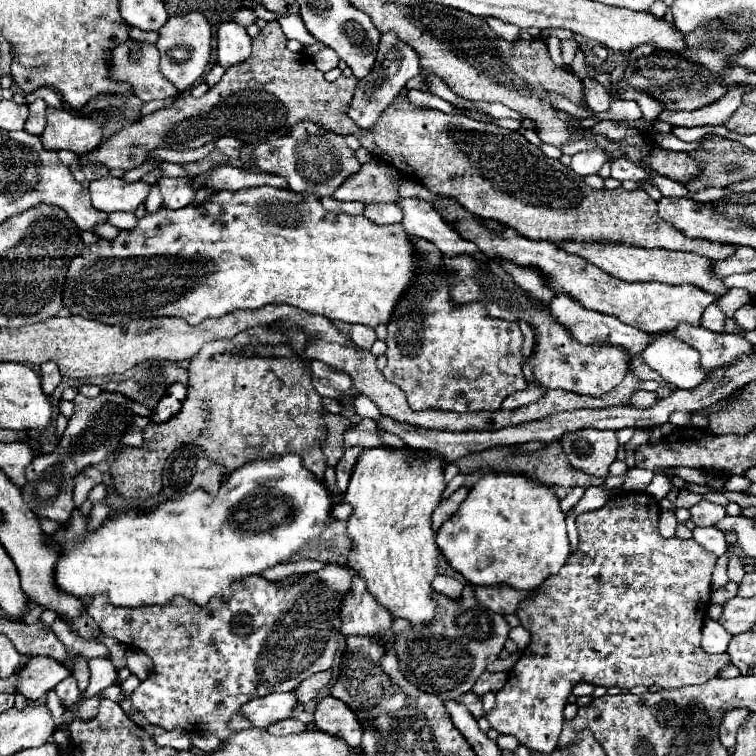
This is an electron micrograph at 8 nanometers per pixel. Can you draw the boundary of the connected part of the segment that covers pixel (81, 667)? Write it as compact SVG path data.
M82 657L76 659L76 665L74 665L74 671L72 671L72 677L78 681L78 691L84 695L84 691L86 691L86 687L88 687L88 679L90 679L90 671L88 671L86 659L82 659Z

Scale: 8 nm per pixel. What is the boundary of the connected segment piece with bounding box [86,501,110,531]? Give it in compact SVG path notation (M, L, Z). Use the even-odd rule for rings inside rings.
M106 501L96 503L90 511L90 521L86 523L86 529L90 529L90 531L98 529L98 525L102 525L102 521L108 517L108 511L110 511L110 505Z

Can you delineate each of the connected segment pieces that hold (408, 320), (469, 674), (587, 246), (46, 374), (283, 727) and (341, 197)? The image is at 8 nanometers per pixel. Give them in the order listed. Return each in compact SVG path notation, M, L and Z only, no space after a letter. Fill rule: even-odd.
M414 239L414 249L422 255L418 281L412 285L410 293L404 295L400 305L396 307L390 323L388 323L388 365L384 369L384 377L398 385L414 411L424 409L442 409L456 413L476 413L476 411L498 411L502 401L516 391L526 389L526 379L522 375L522 331L516 323L504 319L488 317L484 305L466 303L454 305L450 299L450 285L446 277L440 273L442 269L442 253L436 245Z
M470 585L464 587L460 599L450 599L438 591L434 591L434 599L438 601L434 621L426 623L420 631L410 629L408 621L392 617L392 631L396 631L394 647L400 671L414 687L450 701L468 693L486 665L498 659L510 627L502 615L478 603Z
M566 241L560 247L568 253L588 259L590 263L602 267L606 273L614 275L620 281L628 281L628 283L660 281L660 283L668 283L668 285L688 283L688 285L694 285L708 293L714 293L718 299L728 293L728 287L724 285L724 277L718 277L714 273L712 261L706 257L700 257L696 253L666 251L666 249L638 249L638 247L618 245L618 243L574 243L574 241Z
M48 361L40 367L40 377L42 377L42 391L46 395L52 395L54 389L58 387L58 383L62 381L62 375L60 375L56 363L52 363L52 361Z
M282 719L274 725L270 725L268 731L274 735L294 735L294 733L302 733L304 729L306 729L306 725L298 719Z
M370 161L360 167L360 171L348 181L344 181L336 191L334 199L338 201L360 201L364 205L370 203L396 203L400 197L398 187L402 183L402 177L394 177L388 171L388 165L384 161Z

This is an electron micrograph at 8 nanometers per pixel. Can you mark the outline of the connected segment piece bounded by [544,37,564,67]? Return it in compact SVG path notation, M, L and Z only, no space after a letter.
M548 37L548 39L544 39L546 43L548 43L548 47L550 47L550 55L552 55L552 59L556 61L556 65L558 67L564 67L564 61L562 61L562 45L560 45L560 39L558 37Z

